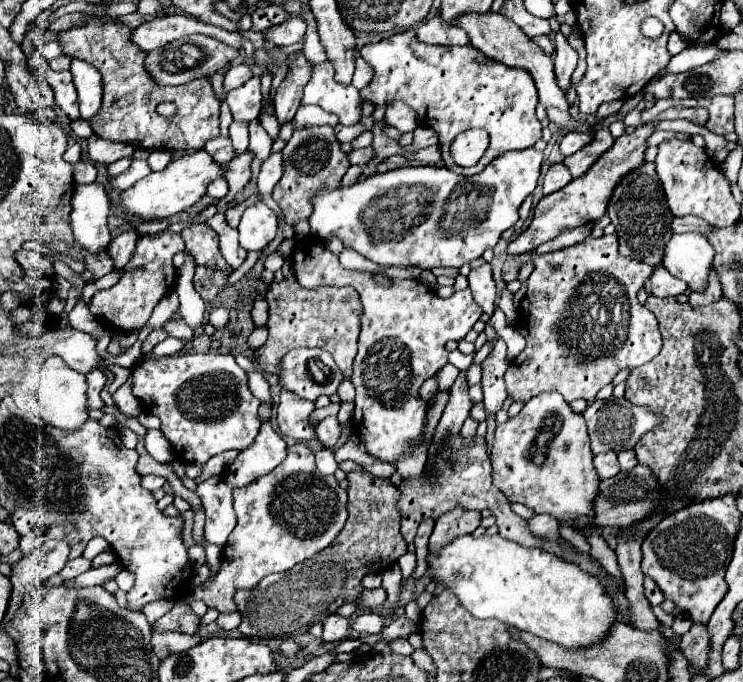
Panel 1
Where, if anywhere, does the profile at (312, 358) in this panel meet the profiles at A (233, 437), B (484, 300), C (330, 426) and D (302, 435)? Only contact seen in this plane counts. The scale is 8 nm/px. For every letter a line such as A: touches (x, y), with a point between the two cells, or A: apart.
A: apart
B: apart
C: apart
D: touches (297, 395)

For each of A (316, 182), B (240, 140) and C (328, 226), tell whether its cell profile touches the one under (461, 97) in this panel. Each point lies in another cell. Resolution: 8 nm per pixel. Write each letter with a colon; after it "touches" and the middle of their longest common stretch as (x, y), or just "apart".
A: apart
B: apart
C: touches (488, 164)

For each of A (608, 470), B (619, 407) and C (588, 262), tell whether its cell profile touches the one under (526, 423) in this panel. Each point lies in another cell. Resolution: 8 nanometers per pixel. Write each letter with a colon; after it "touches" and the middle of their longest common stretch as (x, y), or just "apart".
A: touches (595, 469)
B: touches (587, 434)
C: touches (549, 391)

